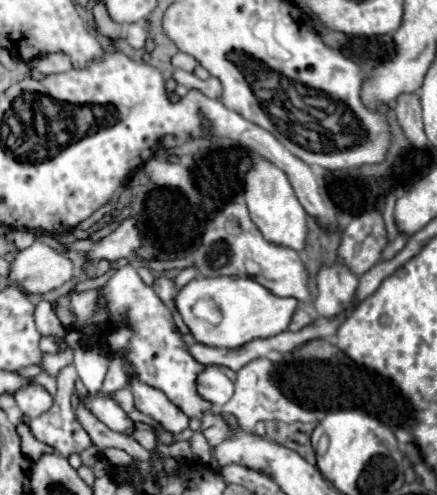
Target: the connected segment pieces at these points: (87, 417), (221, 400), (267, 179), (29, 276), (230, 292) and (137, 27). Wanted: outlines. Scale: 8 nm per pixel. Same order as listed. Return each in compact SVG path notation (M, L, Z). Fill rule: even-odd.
M78 406L76 408L76 418L84 426L84 430L92 438L92 442L100 450L104 450L104 448L120 448L120 450L128 452L132 458L138 458L138 460L154 460L154 454L144 452L144 448L140 448L140 444L136 444L134 440L128 440L124 434L112 432L108 426L104 426L100 420L96 420L86 408L80 408Z
M206 366L198 374L196 388L198 394L214 406L224 406L234 394L234 384L228 380L228 376L220 368L212 368L212 366Z
M264 158L252 160L252 170L246 174L246 188L244 188L244 200L248 204L248 212L252 222L258 226L262 236L276 244L286 246L292 250L302 250L306 246L308 238L308 226L306 226L306 212L302 204L298 202L296 194L292 192L292 186L286 178L286 174L270 164Z
M34 242L30 248L20 250L16 254L16 260L12 262L10 280L16 282L28 294L44 294L44 292L68 282L72 278L72 272L74 272L74 264L68 256L56 252L52 246L48 246L44 242Z
M220 276L220 278L194 278L176 294L176 308L184 320L184 324L190 328L196 342L212 348L238 348L254 338L268 338L274 334L280 334L288 328L290 318L296 310L298 302L292 298L278 298L272 296L264 286L256 284L254 280L240 278L240 276ZM198 298L212 298L222 312L222 322L218 326L212 326L208 322L198 322L192 316L192 304Z
M134 22L128 26L126 30L126 42L132 46L132 48L144 48L144 42L146 42L146 28L142 22Z

